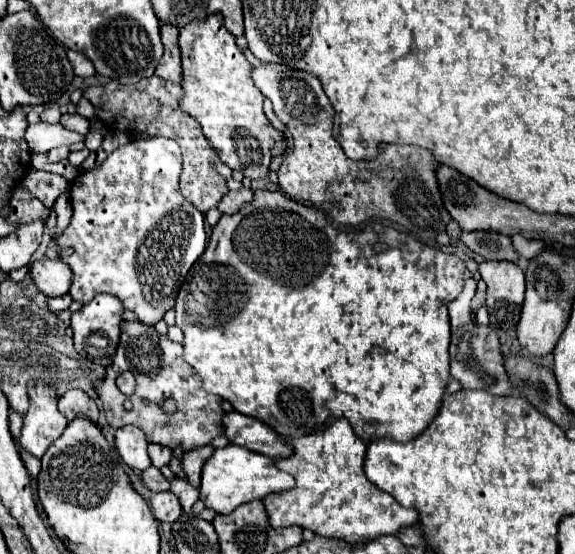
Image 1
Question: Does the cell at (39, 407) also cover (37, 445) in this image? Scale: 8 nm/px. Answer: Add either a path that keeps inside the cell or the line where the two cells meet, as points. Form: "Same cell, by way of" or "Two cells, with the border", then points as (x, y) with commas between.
Same cell, by way of (33, 427)

